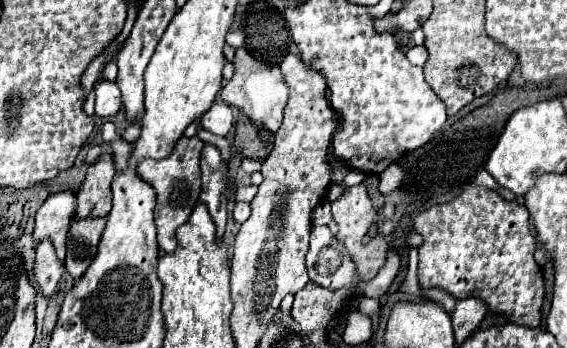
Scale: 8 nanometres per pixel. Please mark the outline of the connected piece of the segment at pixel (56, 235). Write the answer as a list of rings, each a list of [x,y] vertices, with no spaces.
[[[63,192],[63,194],[51,194],[37,210],[35,218],[35,230],[33,230],[35,244],[41,244],[39,240],[51,240],[57,258],[61,262],[65,260],[65,242],[73,212],[75,212],[75,194]]]

